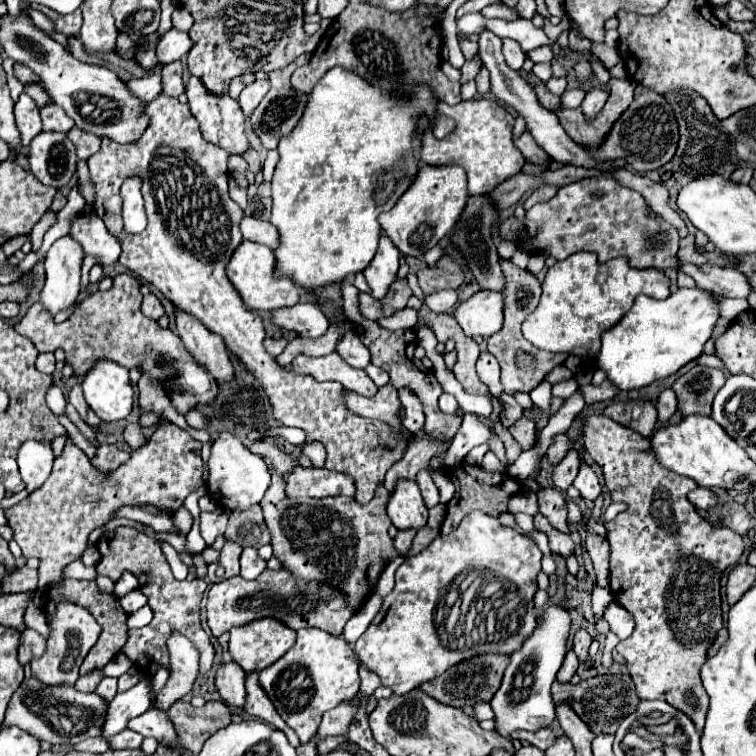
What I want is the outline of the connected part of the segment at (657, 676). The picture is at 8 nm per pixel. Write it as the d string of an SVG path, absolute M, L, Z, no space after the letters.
M594 414L584 418L582 434L588 454L604 472L610 500L628 506L606 524L606 538L610 542L610 592L636 622L632 636L622 640L616 650L626 658L628 672L634 678L636 692L642 700L668 702L684 712L694 722L696 730L702 732L708 714L708 694L700 680L700 668L708 658L716 632L722 628L720 576L728 566L734 566L740 560L744 554L744 540L730 528L712 528L708 520L696 512L694 504L688 500L688 492L696 488L696 482L658 466L650 454L648 438L606 416Z

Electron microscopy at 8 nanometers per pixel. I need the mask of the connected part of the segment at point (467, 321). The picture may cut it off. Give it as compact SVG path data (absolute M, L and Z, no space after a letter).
M478 290L468 300L460 302L454 310L454 318L466 336L490 338L502 328L504 298L500 292Z

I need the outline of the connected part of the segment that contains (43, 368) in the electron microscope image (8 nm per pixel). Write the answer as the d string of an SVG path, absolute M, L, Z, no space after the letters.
M44 352L44 354L38 354L38 360L36 360L36 368L40 372L46 372L46 374L54 374L54 354L52 352Z

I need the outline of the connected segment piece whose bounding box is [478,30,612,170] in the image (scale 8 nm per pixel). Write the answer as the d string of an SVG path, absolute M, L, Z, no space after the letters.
M482 30L478 44L480 44L478 54L480 54L484 66L490 70L490 92L492 92L500 102L512 106L512 108L526 120L526 128L530 130L532 138L536 140L536 144L540 144L540 148L542 148L552 160L558 160L558 162L564 162L564 164L574 164L574 166L600 168L600 170L610 170L610 168L612 168L612 164L608 164L608 162L594 162L594 160L584 152L584 148L578 146L578 144L566 134L566 130L562 128L558 116L556 116L554 112L546 110L546 108L538 102L534 88L522 78L522 74L520 74L518 70L512 70L512 68L506 64L504 56L502 56L502 40L500 40L494 32Z

